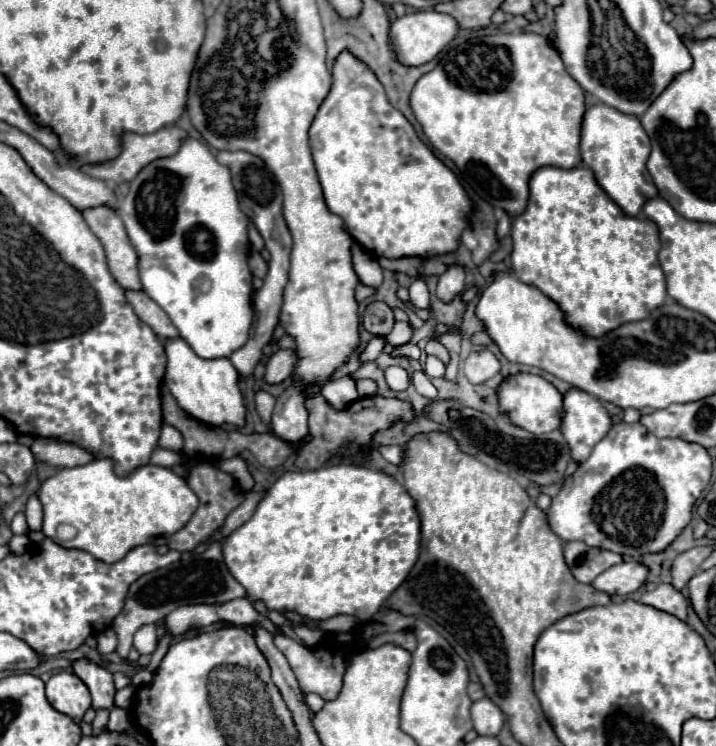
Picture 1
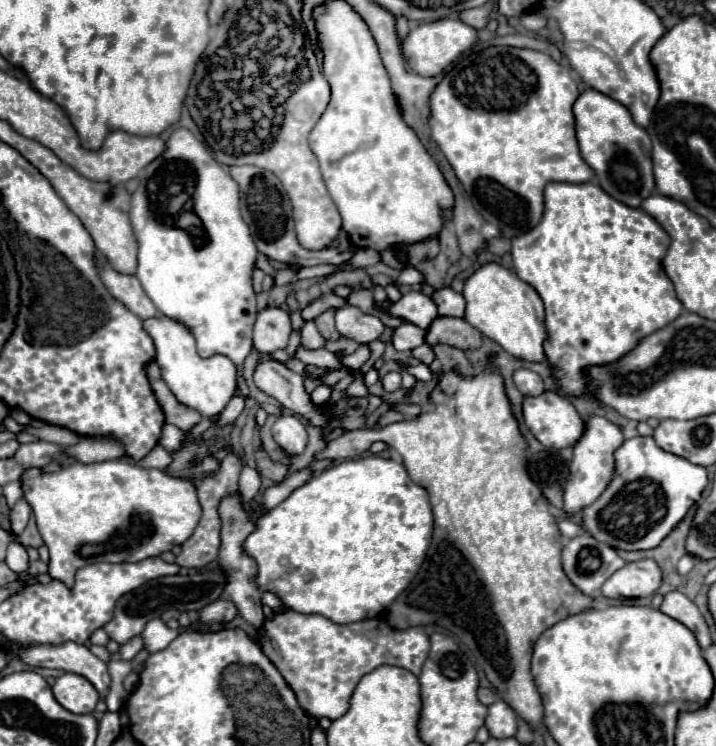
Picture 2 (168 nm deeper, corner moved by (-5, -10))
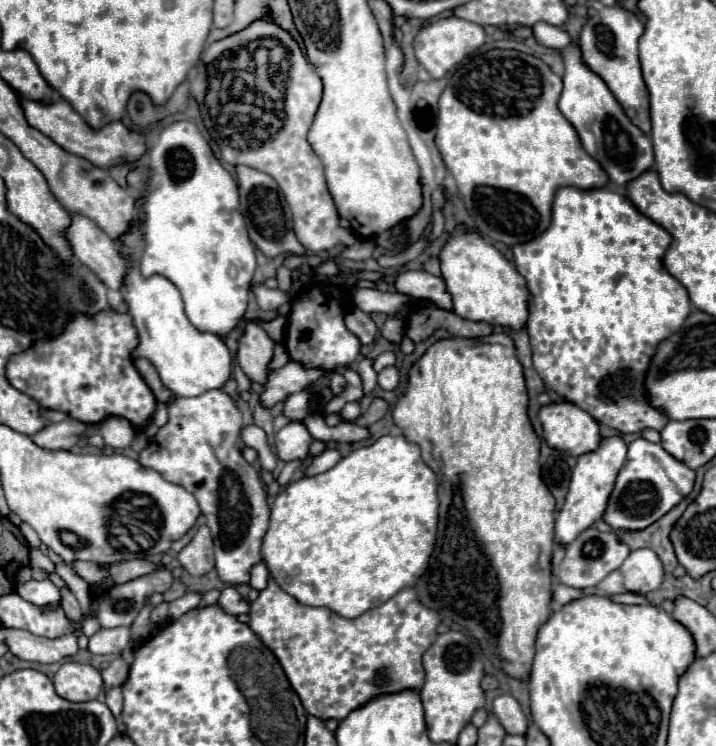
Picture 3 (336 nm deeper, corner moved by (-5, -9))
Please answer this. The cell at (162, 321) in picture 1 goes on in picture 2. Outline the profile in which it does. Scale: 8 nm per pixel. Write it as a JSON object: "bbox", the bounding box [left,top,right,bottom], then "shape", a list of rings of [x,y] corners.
{"bbox":[96,254,160,320],"shape":[[[96,254],[96,258],[98,258],[98,264],[100,264],[100,278],[102,278],[104,286],[110,290],[110,294],[116,300],[120,300],[140,320],[160,316],[156,306],[152,304],[152,300],[144,294],[144,290],[142,290],[142,286],[140,286],[136,276],[122,276],[122,274],[114,272],[108,266],[108,262],[104,260],[102,254]]]}

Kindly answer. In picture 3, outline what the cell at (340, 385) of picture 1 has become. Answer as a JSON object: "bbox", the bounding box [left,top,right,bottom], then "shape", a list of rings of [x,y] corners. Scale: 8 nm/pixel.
{"bbox":[282,391,312,421],"shape":[[[308,391],[294,393],[286,399],[282,415],[288,417],[290,421],[304,421],[304,417],[310,413],[310,401],[312,401],[312,395]]]}

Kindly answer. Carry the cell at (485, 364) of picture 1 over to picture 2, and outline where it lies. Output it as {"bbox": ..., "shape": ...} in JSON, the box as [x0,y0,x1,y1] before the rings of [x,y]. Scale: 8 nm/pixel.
{"bbox":[512,368,544,396],"shape":[[[520,368],[520,370],[514,372],[512,378],[514,378],[514,384],[520,388],[520,392],[524,396],[538,396],[538,394],[544,392],[544,384],[542,384],[540,376],[534,374],[534,372],[530,372],[530,370]]]}

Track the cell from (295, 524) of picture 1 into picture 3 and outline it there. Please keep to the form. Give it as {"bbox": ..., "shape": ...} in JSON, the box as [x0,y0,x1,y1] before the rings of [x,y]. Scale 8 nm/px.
{"bbox":[262,435,438,617],"shape":[[[382,435],[370,447],[358,447],[332,469],[290,483],[278,493],[270,527],[262,541],[262,559],[276,583],[300,603],[328,607],[342,617],[360,617],[400,589],[414,585],[428,567],[438,531],[438,479],[422,461],[420,447],[404,435]]]}

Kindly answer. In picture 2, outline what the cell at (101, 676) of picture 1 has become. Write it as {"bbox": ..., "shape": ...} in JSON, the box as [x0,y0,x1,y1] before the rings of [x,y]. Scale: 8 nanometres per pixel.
{"bbox":[18,642,110,700],"shape":[[[64,642],[60,646],[32,646],[18,650],[20,658],[34,668],[58,668],[84,676],[92,682],[102,700],[110,692],[110,676],[106,664],[96,658],[86,646],[80,646],[76,642]]]}

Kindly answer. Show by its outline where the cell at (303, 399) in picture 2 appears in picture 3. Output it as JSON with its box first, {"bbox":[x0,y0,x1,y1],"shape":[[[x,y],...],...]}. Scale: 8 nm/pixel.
{"bbox":[238,321,274,383],"shape":[[[246,321],[244,333],[238,339],[238,365],[256,383],[264,383],[270,369],[266,367],[272,359],[274,341],[264,333],[260,321]]]}

